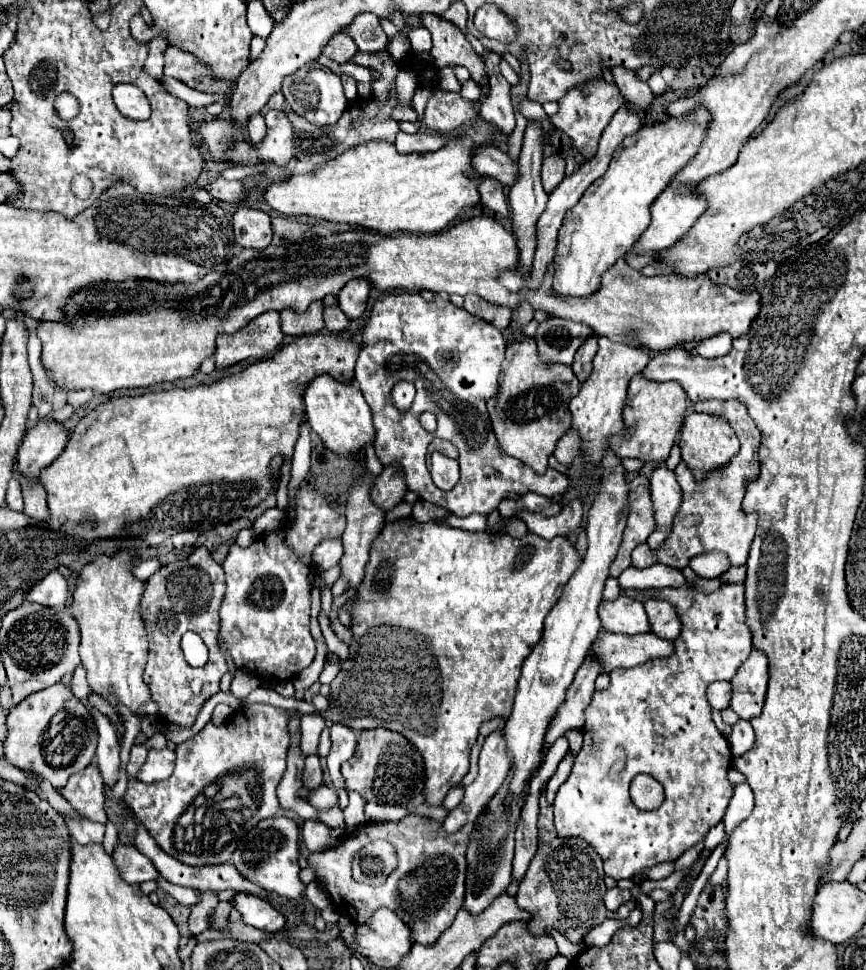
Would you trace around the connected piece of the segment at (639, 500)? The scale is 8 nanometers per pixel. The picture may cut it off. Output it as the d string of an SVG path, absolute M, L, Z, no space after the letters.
M637 487L629 493L629 517L623 533L623 541L619 545L617 557L611 565L609 577L619 577L631 565L631 551L645 543L649 533L653 531L653 509L651 509L651 493L645 487Z

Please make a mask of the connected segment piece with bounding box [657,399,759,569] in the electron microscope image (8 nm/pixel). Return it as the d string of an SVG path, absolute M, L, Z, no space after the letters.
M705 399L693 403L695 411L711 411L715 415L721 415L731 423L735 429L741 449L739 453L725 463L721 469L711 469L705 473L701 481L695 481L691 469L681 461L675 469L677 481L683 487L683 503L677 511L675 523L673 523L673 533L667 537L661 549L657 549L657 561L671 565L675 569L685 569L687 563L701 553L709 551L723 551L729 559L731 567L741 567L747 563L747 551L755 535L755 525L757 517L755 515L745 515L741 511L741 501L745 495L747 485L757 479L759 475L759 461L757 461L757 449L759 449L759 429L755 427L753 419L749 417L745 405L741 401L721 401L721 399Z

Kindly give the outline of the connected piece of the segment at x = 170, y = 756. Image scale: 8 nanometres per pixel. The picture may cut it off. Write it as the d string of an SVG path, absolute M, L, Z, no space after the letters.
M151 749L145 765L141 767L139 779L143 783L153 783L171 777L175 765L175 753L171 749Z

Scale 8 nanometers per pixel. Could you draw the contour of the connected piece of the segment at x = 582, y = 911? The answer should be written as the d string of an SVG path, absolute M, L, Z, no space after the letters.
M541 789L539 847L515 895L517 907L531 913L531 919L527 921L529 933L547 935L547 929L555 929L565 939L583 943L585 935L607 919L603 895L605 883L601 857L593 853L581 839L561 839L557 835L553 825L553 807L545 801L545 789Z

